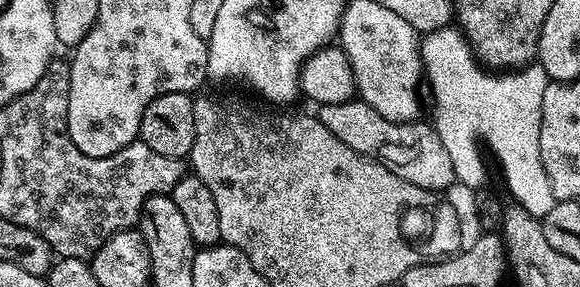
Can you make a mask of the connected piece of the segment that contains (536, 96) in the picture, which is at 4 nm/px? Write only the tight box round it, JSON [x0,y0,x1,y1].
[419,27,556,219]

